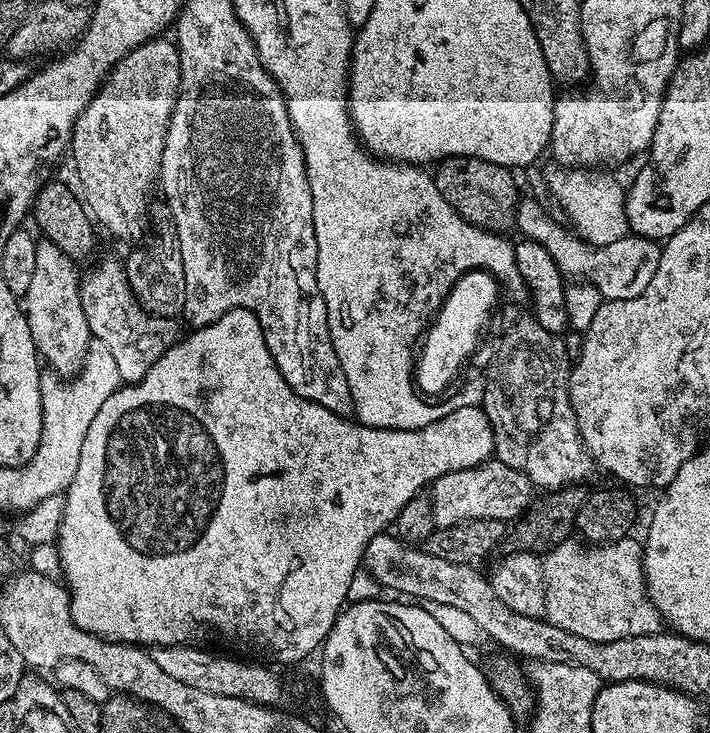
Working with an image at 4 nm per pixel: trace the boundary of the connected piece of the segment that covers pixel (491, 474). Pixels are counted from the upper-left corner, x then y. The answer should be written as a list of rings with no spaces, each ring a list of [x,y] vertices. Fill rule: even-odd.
[[[493,458],[484,464],[480,464],[477,468],[467,468],[466,470],[442,474],[430,485],[430,499],[432,502],[432,522],[436,528],[449,528],[467,520],[503,520],[512,522],[522,517],[529,505],[532,504],[534,489],[532,483],[521,472]]]

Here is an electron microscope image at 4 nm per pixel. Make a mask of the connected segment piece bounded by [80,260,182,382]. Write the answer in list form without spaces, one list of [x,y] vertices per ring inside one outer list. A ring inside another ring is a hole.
[[[100,260],[80,282],[82,314],[86,314],[88,329],[114,358],[122,381],[141,380],[164,356],[164,351],[181,339],[182,331],[173,317],[155,316],[145,311],[128,284],[127,270],[119,260]]]

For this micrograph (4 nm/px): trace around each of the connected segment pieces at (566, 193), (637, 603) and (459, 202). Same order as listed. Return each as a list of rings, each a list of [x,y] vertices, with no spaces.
[[[551,166],[543,169],[545,185],[548,187],[549,197],[555,202],[562,211],[568,215],[567,223],[571,231],[575,232],[585,243],[599,246],[618,242],[618,238],[629,235],[628,219],[626,218],[626,206],[624,198],[626,195],[623,187],[619,188],[608,176],[603,176],[603,171],[589,170],[588,168],[566,168],[563,166]]]
[[[569,538],[543,553],[544,616],[551,624],[562,630],[570,630],[570,634],[578,634],[581,638],[590,638],[590,642],[595,644],[618,642],[618,638],[657,636],[665,631],[666,621],[649,598],[648,587],[644,585],[644,550],[641,541],[632,539],[589,546],[579,539]]]
[[[455,156],[454,158],[446,158],[445,160],[439,161],[439,163],[437,163],[434,168],[434,179],[436,185],[438,186],[438,194],[442,194],[442,198],[446,198],[446,202],[450,202],[452,209],[455,210],[456,213],[460,215],[461,218],[466,222],[470,222],[474,226],[478,226],[487,232],[494,232],[497,234],[507,233],[509,231],[507,228],[511,229],[516,222],[516,206],[518,203],[518,195],[516,196],[516,182],[518,186],[518,180],[517,177],[515,180],[515,178],[512,176],[515,175],[513,175],[513,173],[507,168],[498,166],[494,162],[486,162],[482,158],[470,158],[469,156]]]

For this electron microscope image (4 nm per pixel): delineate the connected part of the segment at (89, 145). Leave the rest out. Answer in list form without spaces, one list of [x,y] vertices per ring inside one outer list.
[[[168,38],[148,40],[123,56],[101,84],[96,97],[88,103],[86,110],[82,110],[72,131],[70,160],[72,156],[76,176],[80,179],[82,199],[93,221],[120,240],[136,240],[144,232],[148,199],[152,196],[152,188],[154,192],[158,184],[170,114],[174,114],[180,89],[180,52],[171,39],[164,39]]]

